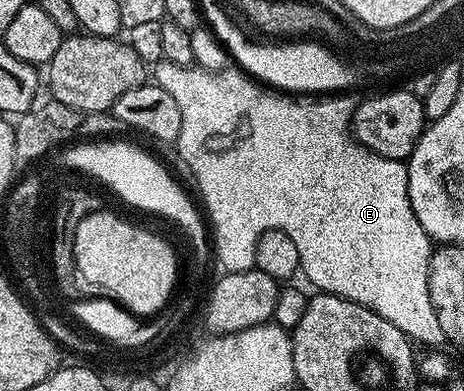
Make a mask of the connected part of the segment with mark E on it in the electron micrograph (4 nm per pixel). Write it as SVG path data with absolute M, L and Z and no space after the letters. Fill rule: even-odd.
M163 59L154 65L156 77L155 84L160 85L163 91L168 91L178 103L182 113L181 133L174 142L174 149L180 153L182 159L192 172L200 193L204 196L203 208L206 210L207 220L210 222L210 233L214 238L214 253L220 260L221 270L237 273L253 268L256 264L256 248L260 242L260 236L266 231L277 229L286 231L290 239L294 239L294 247L298 247L298 259L300 260L300 273L308 276L308 281L313 290L321 293L333 293L339 297L350 299L367 309L373 309L382 319L394 323L398 331L402 331L413 342L421 341L426 347L440 347L445 344L442 327L438 327L438 315L434 315L434 307L430 303L430 283L428 272L430 271L430 259L434 252L434 242L426 235L422 223L414 215L408 198L408 167L404 161L386 159L374 151L370 151L361 145L352 136L353 102L348 102L344 95L324 95L319 99L297 99L292 95L285 95L258 80L253 79L247 73L236 67L227 67L220 72L197 67L195 64L179 65Z

